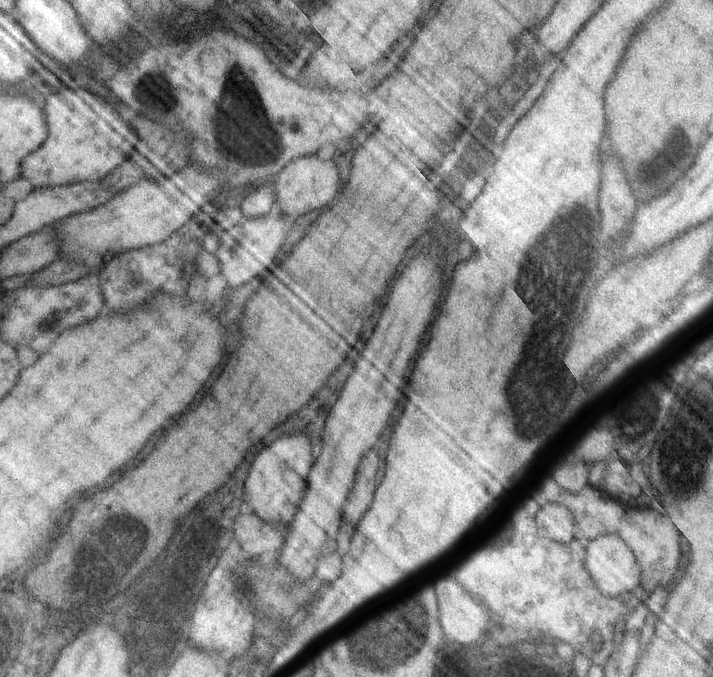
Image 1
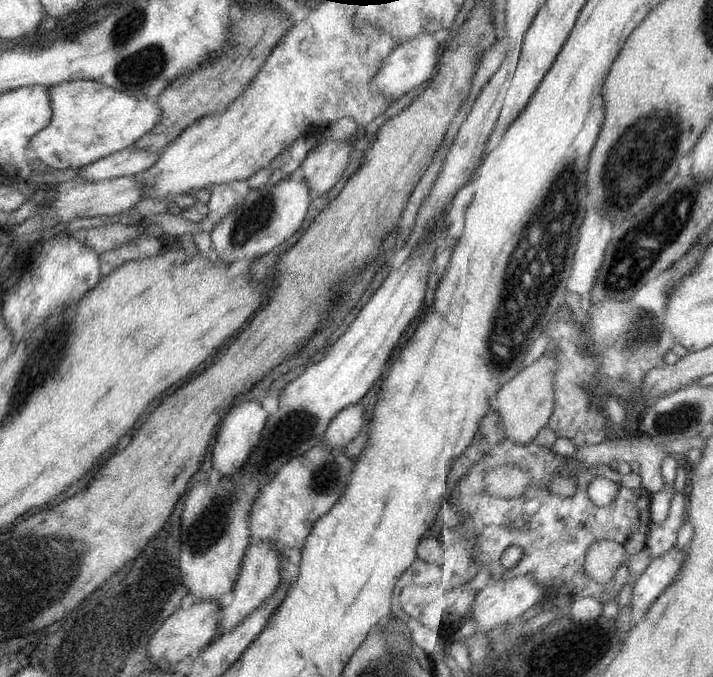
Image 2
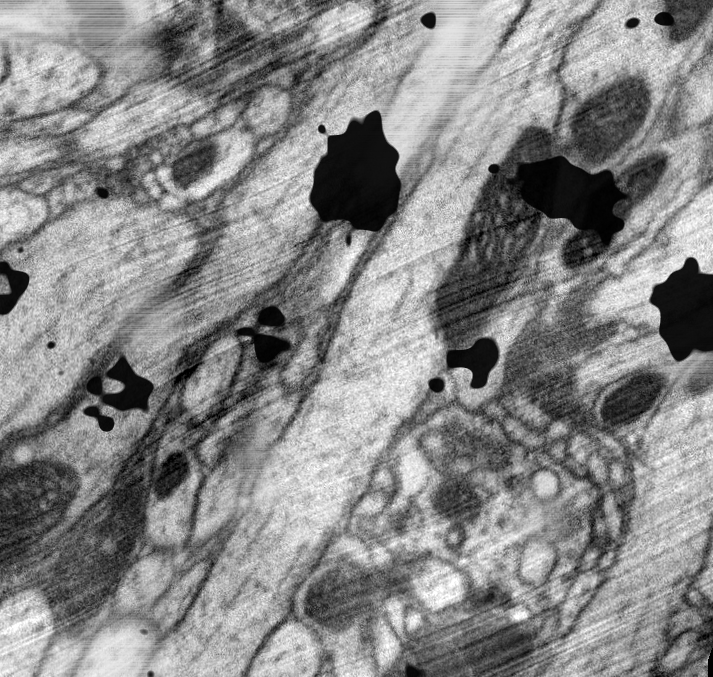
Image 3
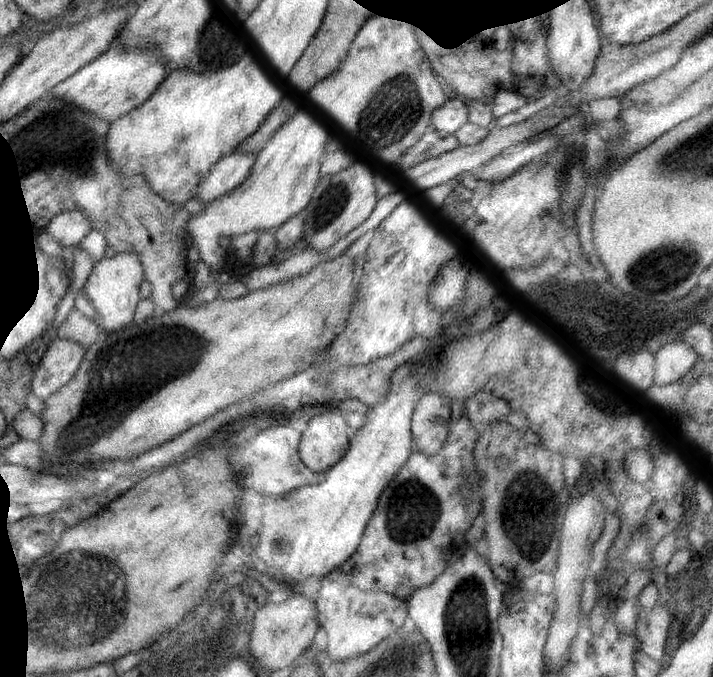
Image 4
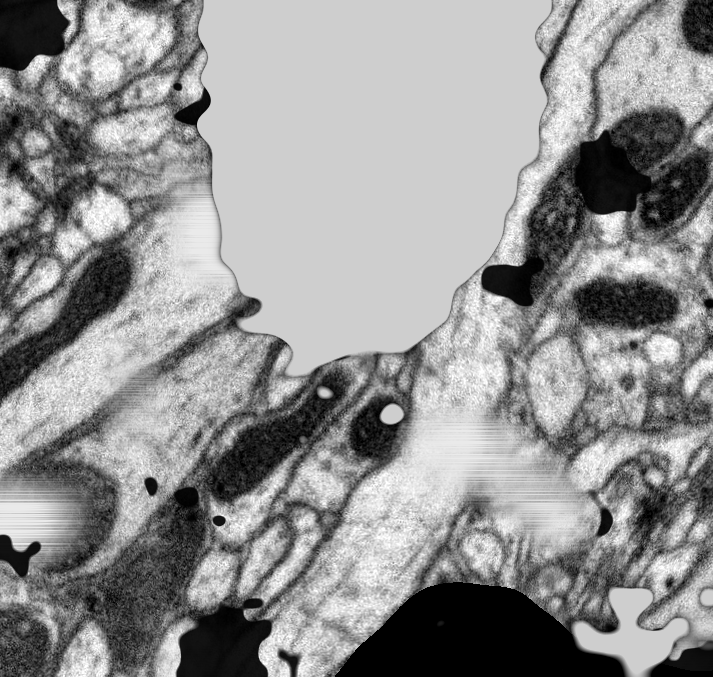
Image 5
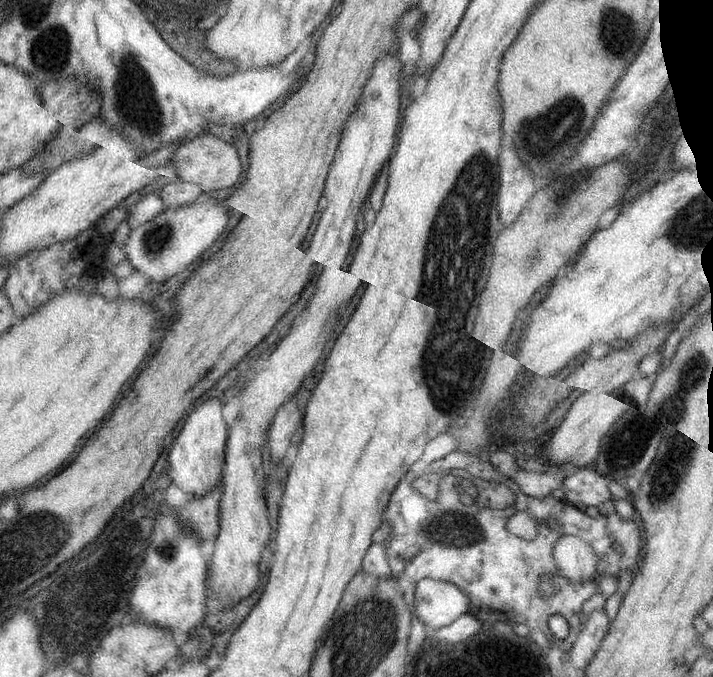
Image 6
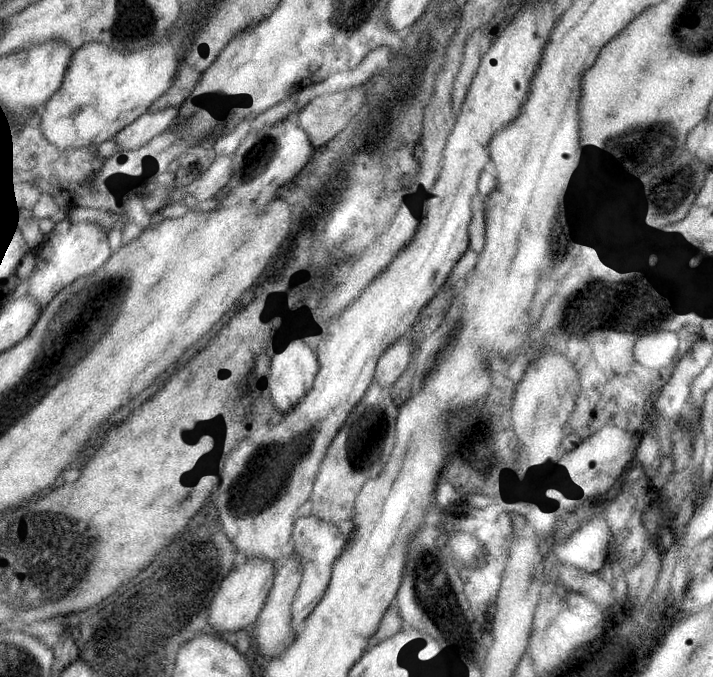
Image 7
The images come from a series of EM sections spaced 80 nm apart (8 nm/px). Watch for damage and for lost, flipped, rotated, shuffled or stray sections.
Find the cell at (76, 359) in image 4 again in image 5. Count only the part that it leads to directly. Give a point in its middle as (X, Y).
(45, 275)

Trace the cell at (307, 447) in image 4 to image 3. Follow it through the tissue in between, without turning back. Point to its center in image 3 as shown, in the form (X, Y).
(202, 396)

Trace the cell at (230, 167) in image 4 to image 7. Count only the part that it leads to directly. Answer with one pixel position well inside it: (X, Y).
(147, 127)

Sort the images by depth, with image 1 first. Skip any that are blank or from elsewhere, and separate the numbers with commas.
1, 6, 3, 2, 5, 7, 4

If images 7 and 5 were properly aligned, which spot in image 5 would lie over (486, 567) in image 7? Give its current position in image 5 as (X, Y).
(497, 575)

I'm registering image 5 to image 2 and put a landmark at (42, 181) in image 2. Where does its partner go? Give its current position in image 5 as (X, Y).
(63, 118)

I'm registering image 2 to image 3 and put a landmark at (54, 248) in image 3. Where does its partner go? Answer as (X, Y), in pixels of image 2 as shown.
(92, 330)

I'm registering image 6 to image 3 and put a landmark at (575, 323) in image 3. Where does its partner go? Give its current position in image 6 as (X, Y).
(542, 349)

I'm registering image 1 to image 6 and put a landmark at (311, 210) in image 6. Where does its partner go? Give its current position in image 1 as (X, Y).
(407, 236)

